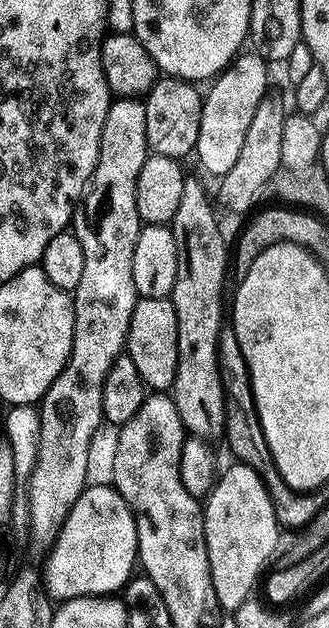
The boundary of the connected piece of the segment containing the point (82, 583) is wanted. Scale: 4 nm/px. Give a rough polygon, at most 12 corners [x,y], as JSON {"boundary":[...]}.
{"boundary":[[91,484],[49,546],[55,602],[114,595],[138,532],[117,489]]}

